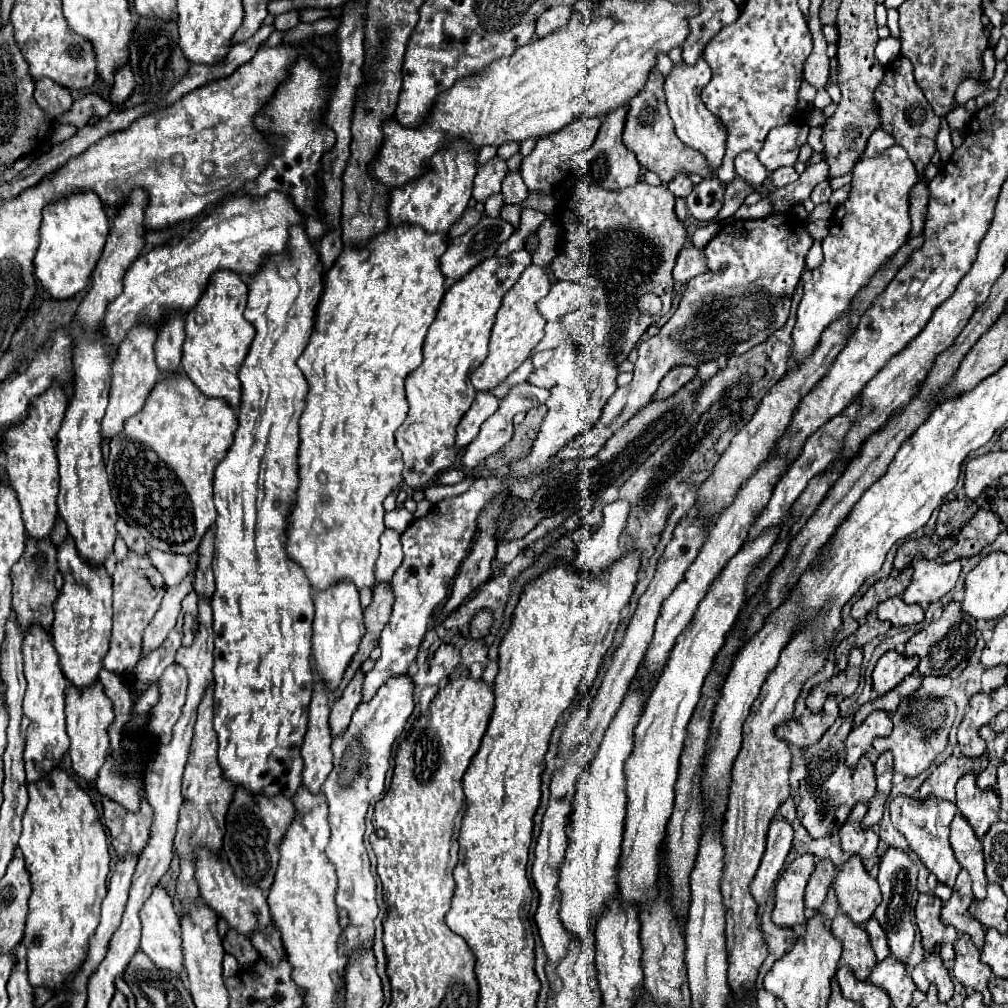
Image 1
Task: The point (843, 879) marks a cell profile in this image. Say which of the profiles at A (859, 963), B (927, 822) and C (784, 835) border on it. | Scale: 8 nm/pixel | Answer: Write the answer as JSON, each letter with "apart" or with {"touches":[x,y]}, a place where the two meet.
{"A":{"touches":[851,919]},"B":"apart","C":"apart"}

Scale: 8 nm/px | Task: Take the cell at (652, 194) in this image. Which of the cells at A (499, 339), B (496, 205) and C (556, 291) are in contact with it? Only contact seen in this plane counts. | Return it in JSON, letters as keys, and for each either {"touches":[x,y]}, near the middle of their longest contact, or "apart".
{"A":{"touches":[550,274]},"B":"apart","C":{"touches":[561,280]}}

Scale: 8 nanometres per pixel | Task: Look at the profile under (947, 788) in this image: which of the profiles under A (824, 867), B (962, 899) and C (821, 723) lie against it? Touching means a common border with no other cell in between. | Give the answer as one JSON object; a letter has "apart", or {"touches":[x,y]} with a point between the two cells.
{"A":"apart","B":"apart","C":"apart"}

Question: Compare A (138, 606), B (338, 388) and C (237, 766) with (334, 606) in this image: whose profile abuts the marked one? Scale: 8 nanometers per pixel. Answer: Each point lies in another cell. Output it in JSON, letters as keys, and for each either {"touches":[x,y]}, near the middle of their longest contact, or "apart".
{"A":"apart","B":{"touches":[337,582]},"C":{"touches":[311,633]}}

